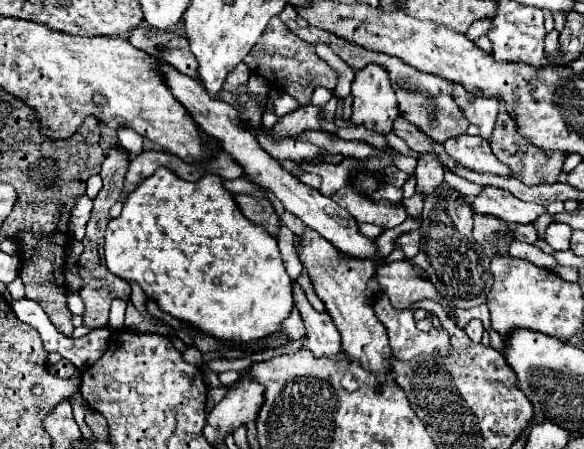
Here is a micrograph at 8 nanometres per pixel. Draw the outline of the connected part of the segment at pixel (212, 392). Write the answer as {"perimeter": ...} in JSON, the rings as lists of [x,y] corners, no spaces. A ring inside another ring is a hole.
{"perimeter":[[[228,387],[209,389],[207,395],[206,408],[211,410],[217,403],[219,403],[227,394]]]}

